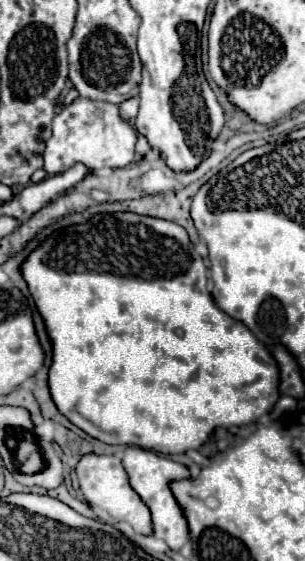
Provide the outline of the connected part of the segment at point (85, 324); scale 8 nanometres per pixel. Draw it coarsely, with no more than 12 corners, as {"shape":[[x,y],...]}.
{"shape":[[183,226],[55,230],[21,264],[57,410],[197,450],[279,398]]}

